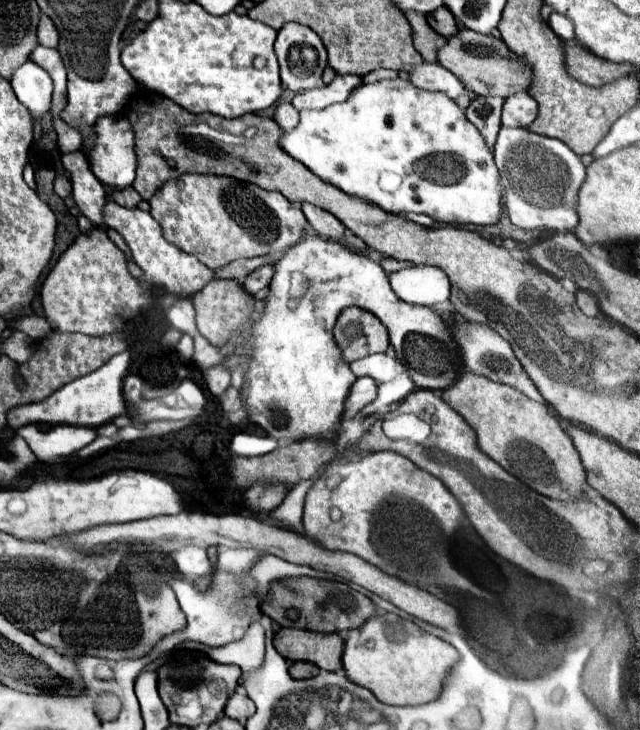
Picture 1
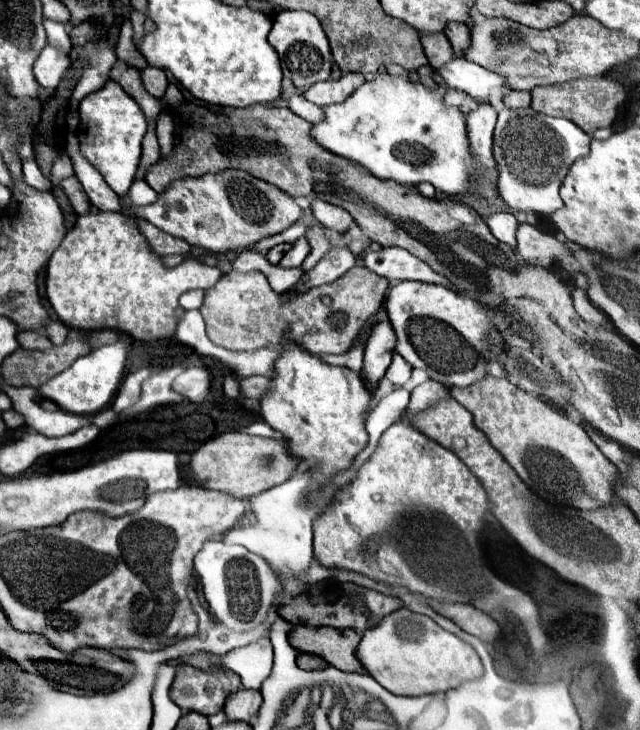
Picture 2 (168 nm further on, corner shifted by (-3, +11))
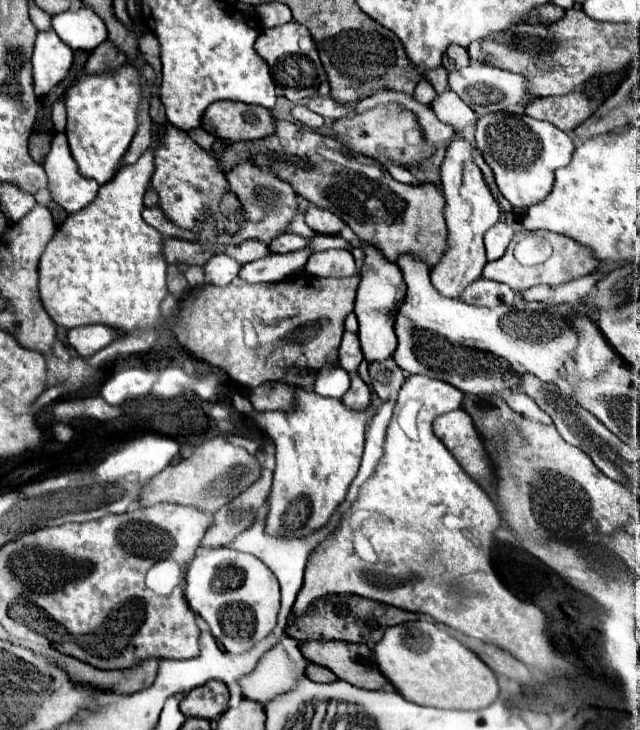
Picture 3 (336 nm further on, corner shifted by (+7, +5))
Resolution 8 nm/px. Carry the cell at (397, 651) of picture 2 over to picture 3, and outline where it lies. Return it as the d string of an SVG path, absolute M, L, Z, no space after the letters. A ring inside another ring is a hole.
M417 620L401 626L391 626L383 640L373 648L377 664L385 678L403 694L403 698L435 708L481 710L493 704L499 696L495 672L481 662L479 654L459 642L455 636L439 628L437 622Z

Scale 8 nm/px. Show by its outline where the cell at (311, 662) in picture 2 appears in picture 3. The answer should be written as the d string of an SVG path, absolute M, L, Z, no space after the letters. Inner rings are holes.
M309 664L305 676L313 682L335 682L337 680L337 676L331 670L327 670L323 666L317 666L317 664Z

